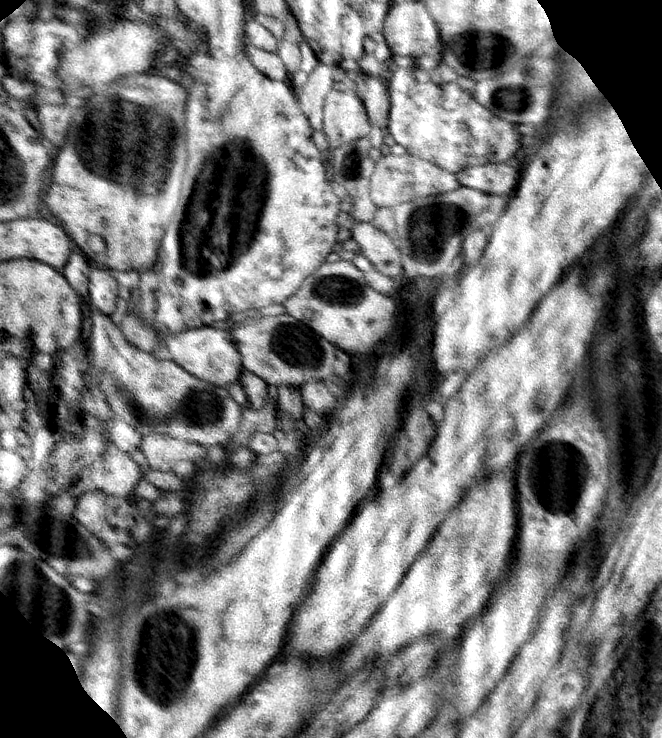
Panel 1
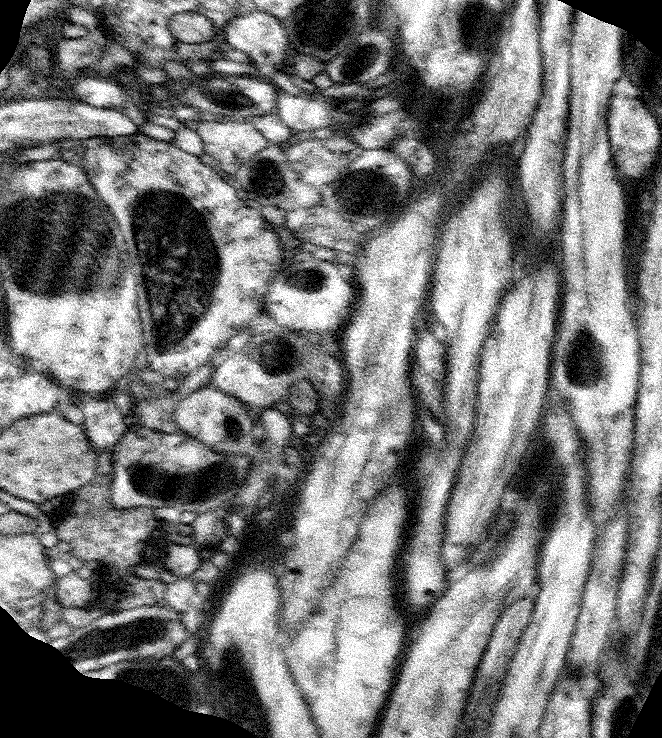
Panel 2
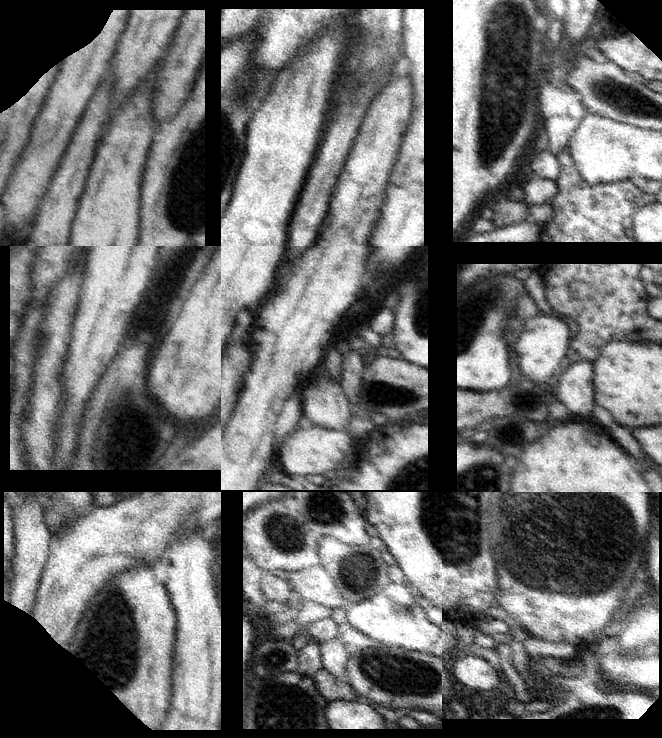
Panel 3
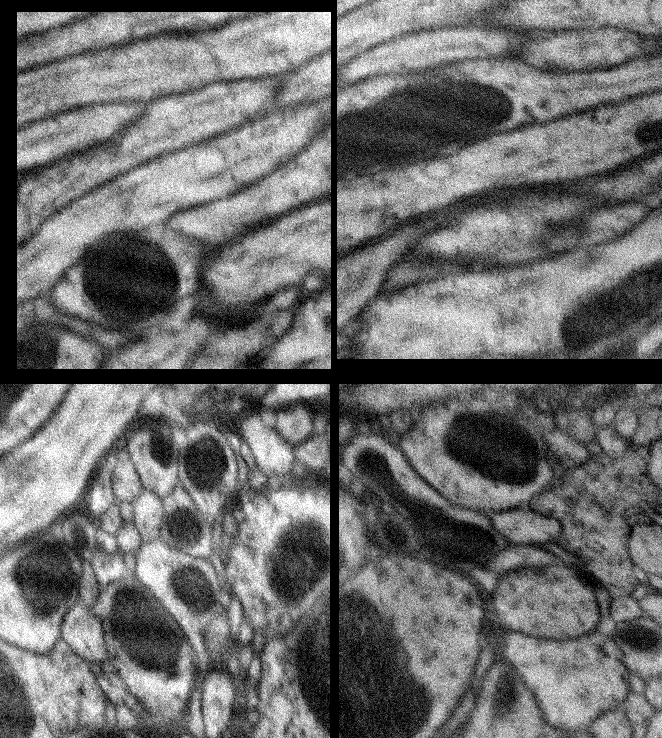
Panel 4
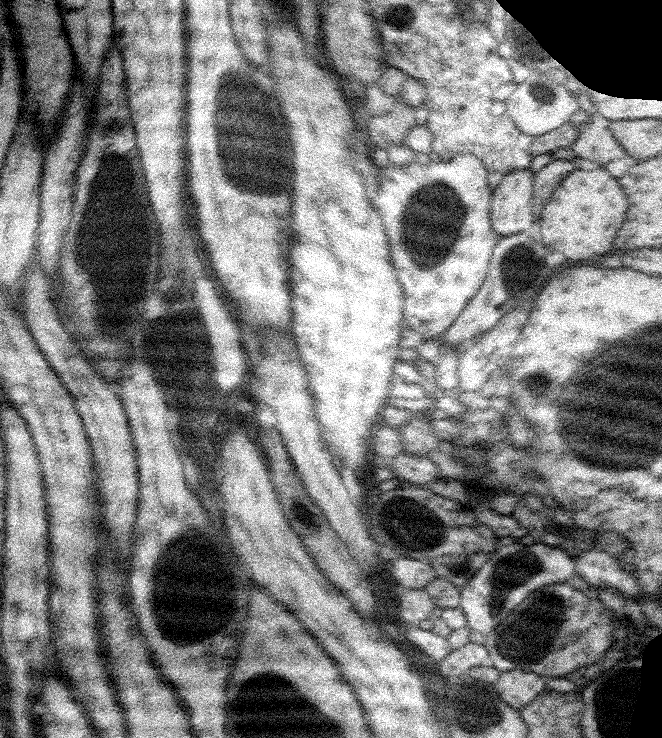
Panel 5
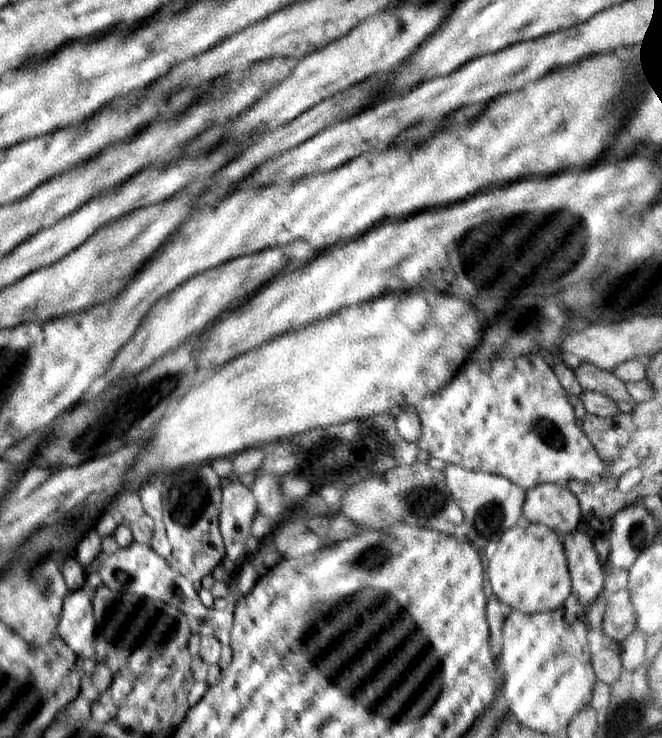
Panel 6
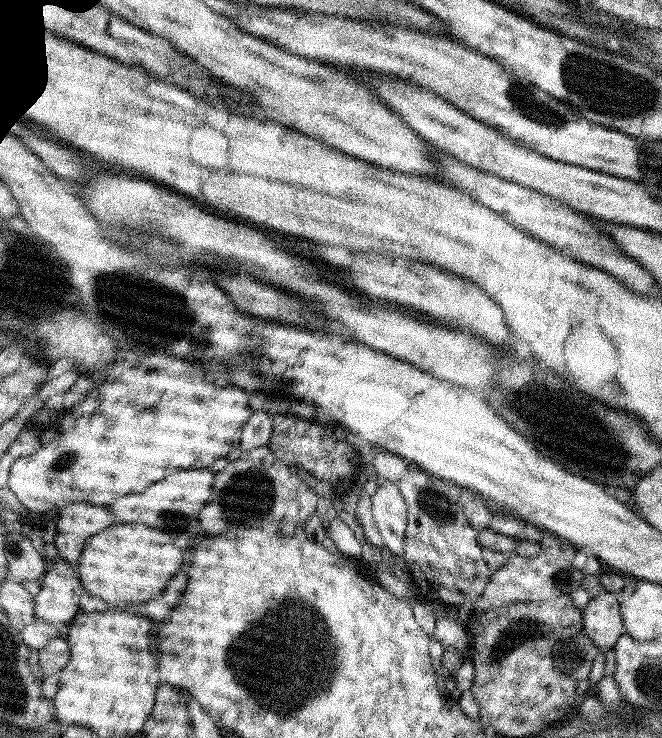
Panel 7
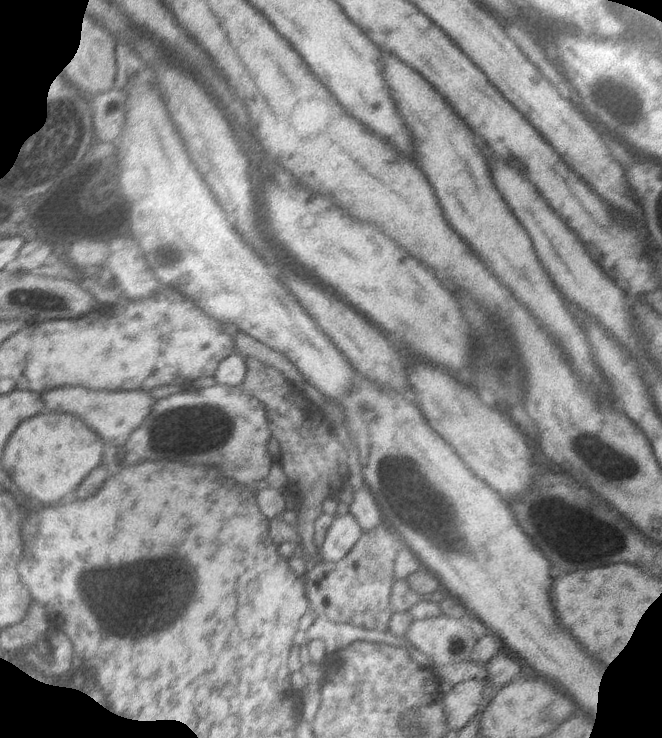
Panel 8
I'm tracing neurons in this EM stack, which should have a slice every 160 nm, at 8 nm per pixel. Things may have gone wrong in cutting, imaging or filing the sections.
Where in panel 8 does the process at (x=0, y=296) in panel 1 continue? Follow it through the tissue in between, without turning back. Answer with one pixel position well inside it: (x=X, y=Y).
(x=46, y=456)

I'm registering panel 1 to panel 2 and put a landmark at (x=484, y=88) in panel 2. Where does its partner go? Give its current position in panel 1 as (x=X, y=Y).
(x=570, y=192)

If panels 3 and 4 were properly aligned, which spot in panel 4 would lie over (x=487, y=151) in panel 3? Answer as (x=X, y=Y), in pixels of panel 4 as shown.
(x=596, y=323)

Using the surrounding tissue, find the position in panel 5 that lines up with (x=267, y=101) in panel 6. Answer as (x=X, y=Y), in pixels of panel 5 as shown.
(x=58, y=390)

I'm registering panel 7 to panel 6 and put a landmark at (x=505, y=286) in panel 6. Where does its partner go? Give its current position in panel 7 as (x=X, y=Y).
(x=157, y=275)

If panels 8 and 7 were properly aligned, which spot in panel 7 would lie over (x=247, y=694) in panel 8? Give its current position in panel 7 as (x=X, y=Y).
(x=402, y=723)

